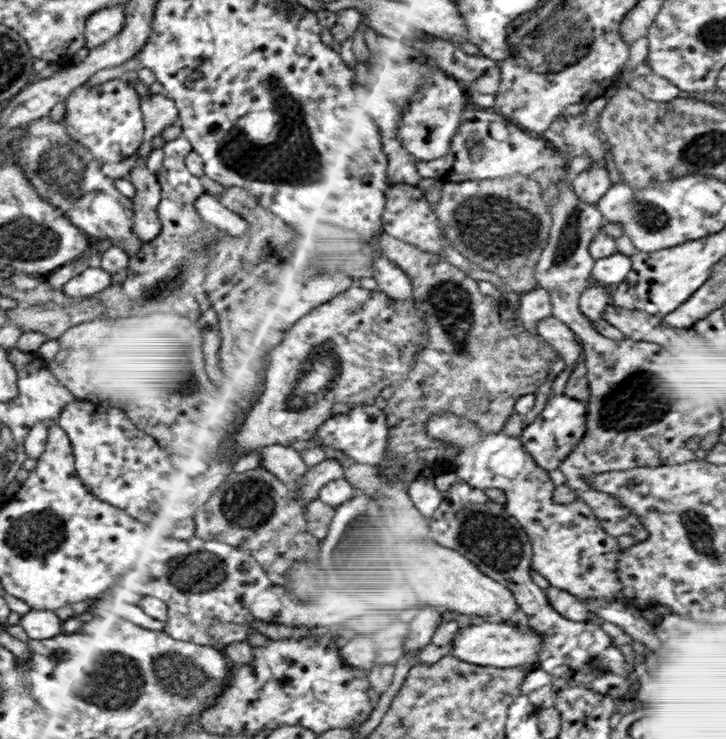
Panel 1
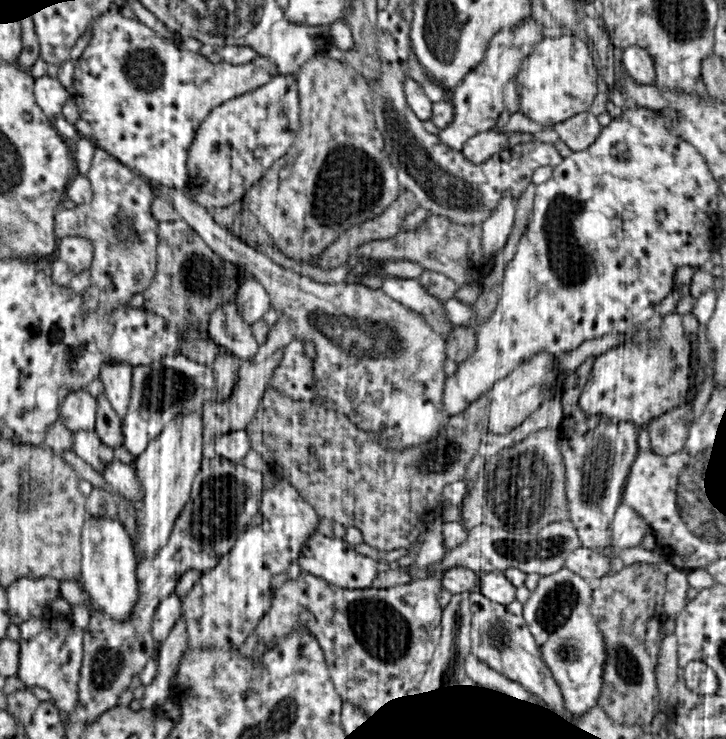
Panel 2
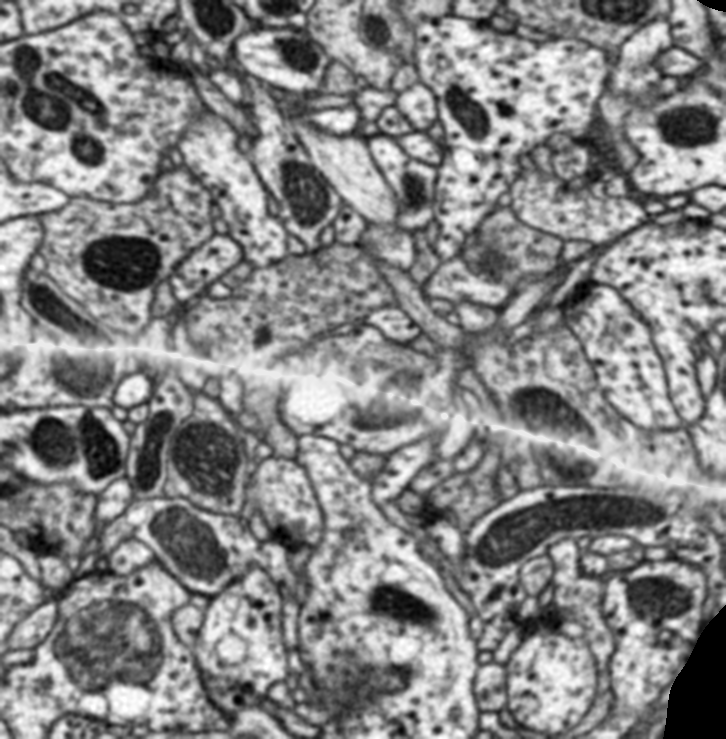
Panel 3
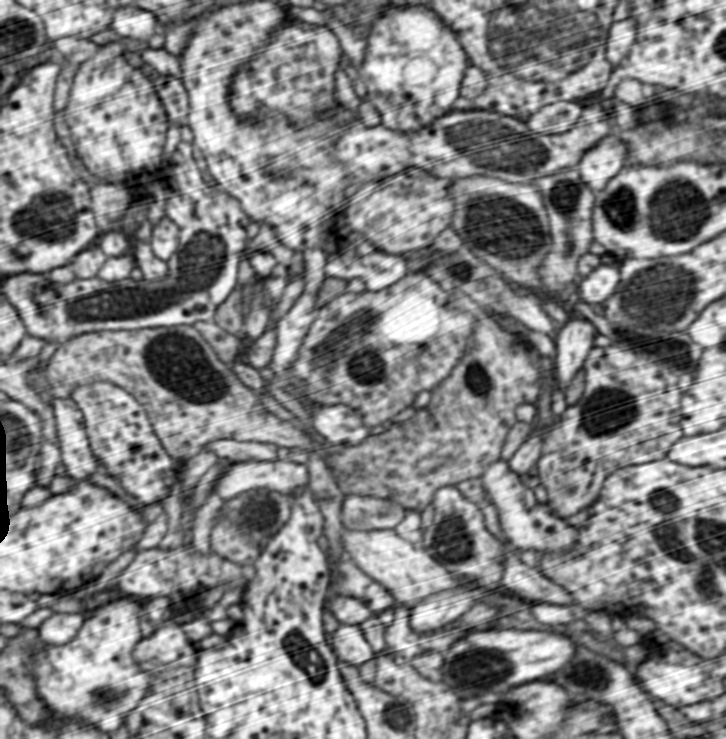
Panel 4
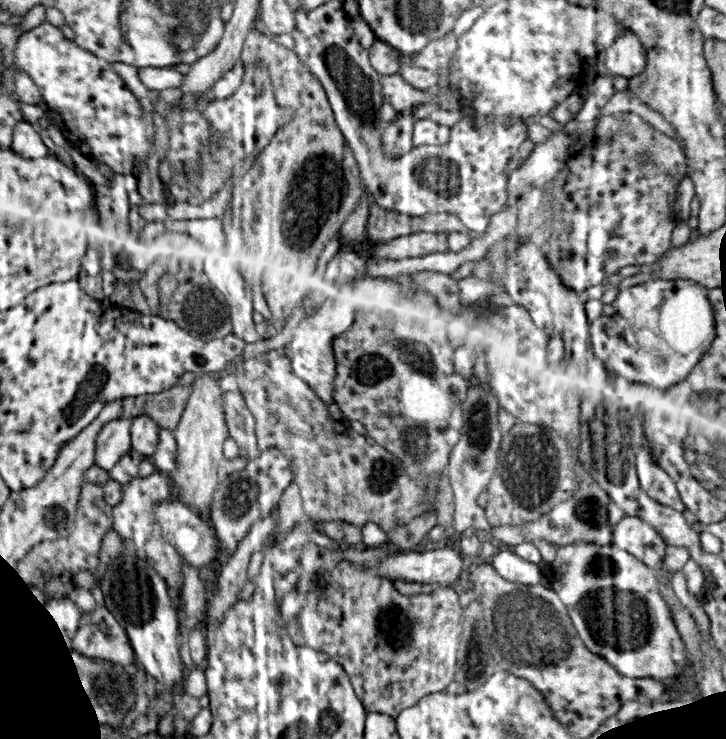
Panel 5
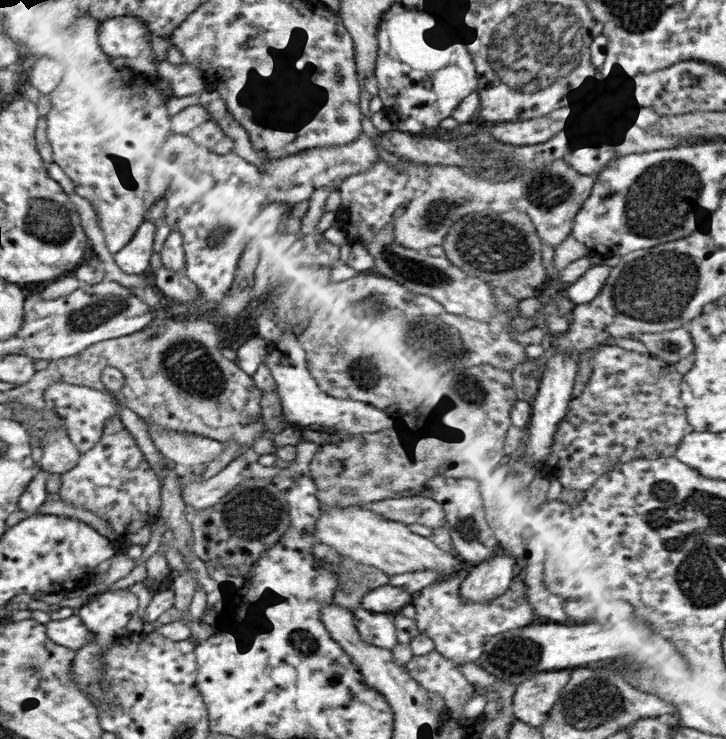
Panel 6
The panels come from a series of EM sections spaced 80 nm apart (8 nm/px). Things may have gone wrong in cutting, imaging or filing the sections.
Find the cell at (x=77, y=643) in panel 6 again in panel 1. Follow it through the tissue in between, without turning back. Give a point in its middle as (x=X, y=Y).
(x=38, y=625)

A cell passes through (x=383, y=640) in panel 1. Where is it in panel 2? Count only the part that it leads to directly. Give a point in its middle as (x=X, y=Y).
(x=87, y=446)

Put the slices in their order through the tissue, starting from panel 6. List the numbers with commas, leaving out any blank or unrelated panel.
6, 5, 4, 3, 2, 1

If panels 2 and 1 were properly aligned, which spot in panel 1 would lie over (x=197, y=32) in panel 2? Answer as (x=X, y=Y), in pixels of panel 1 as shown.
(x=4, y=480)

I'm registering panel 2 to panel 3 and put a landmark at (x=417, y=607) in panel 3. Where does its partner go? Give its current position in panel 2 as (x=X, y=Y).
(x=554, y=232)

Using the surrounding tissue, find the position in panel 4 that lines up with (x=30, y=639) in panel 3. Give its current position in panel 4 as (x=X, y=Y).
(x=627, y=24)

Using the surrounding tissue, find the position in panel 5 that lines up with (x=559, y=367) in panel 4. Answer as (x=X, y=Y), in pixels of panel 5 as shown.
(x=423, y=559)

